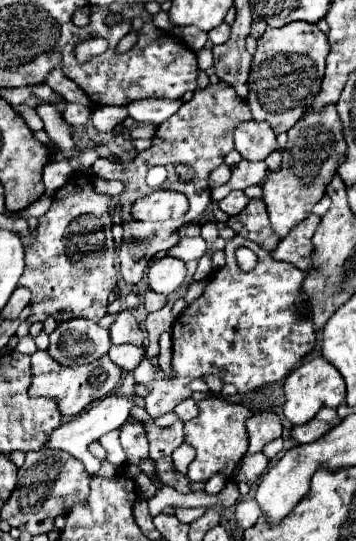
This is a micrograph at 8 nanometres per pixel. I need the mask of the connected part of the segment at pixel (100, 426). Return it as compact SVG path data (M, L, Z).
M108 394L106 398L96 400L94 406L82 410L82 412L80 412L78 416L74 416L70 422L64 422L64 424L60 424L56 430L52 430L52 434L50 434L48 442L44 444L44 448L62 450L62 452L72 454L74 458L78 458L78 460L84 464L84 468L88 470L88 474L94 476L94 474L98 474L98 470L100 470L100 466L102 466L102 460L94 458L94 456L88 452L88 444L90 444L92 440L98 440L98 438L104 436L106 432L120 428L120 426L126 422L132 406L134 406L134 404L132 404L130 400L118 398L116 394Z

